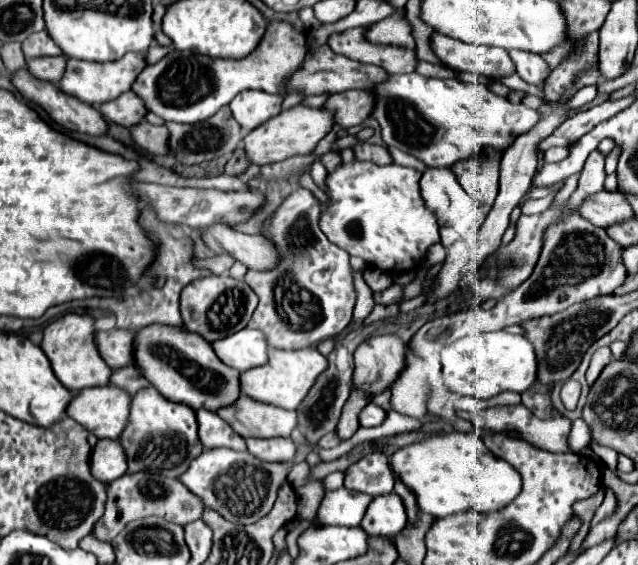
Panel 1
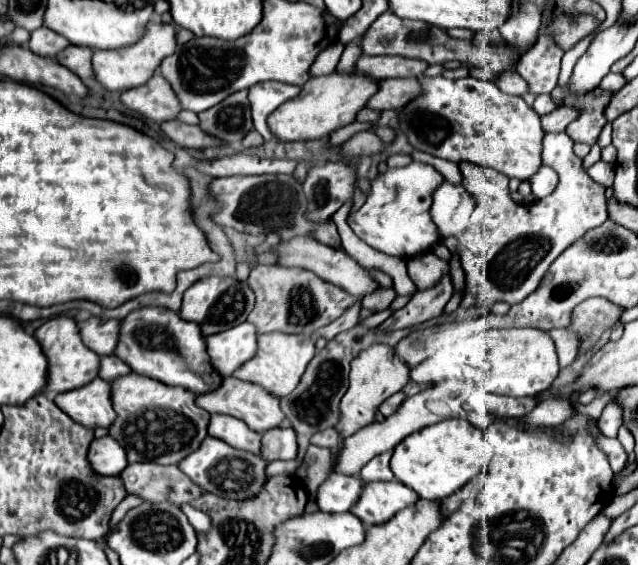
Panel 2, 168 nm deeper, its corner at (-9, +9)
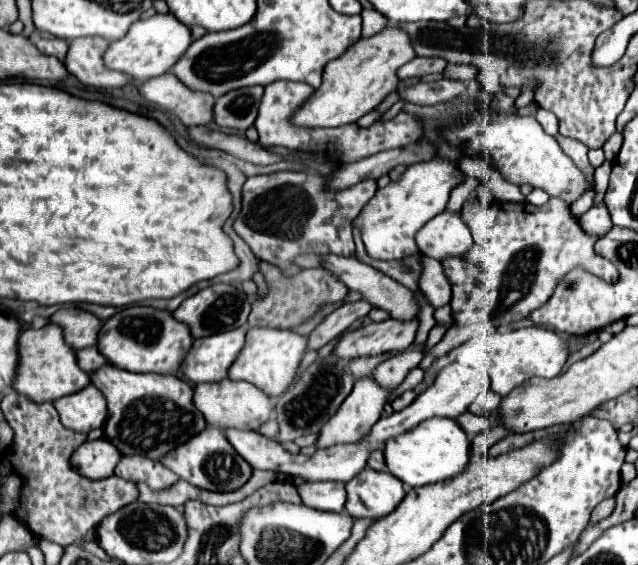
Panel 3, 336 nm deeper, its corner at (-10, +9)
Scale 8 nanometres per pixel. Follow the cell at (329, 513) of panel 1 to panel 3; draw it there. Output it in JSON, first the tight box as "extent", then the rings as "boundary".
{"extent":[300,481,346,513],"boundary":[[[322,481],[322,483],[302,483],[300,497],[306,507],[340,513],[346,503],[346,483]]]}

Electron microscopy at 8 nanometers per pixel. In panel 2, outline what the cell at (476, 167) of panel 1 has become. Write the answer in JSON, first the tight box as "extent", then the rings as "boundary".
{"extent":[457,133,607,307],"boundary":[[[563,133],[563,155],[551,155],[551,167],[559,175],[556,188],[549,197],[533,203],[523,203],[523,205],[515,203],[509,197],[509,179],[505,175],[499,175],[499,171],[491,171],[487,167],[479,167],[471,163],[459,163],[459,169],[463,173],[463,187],[477,201],[475,213],[471,215],[469,231],[473,235],[479,235],[479,239],[471,239],[465,241],[463,245],[457,245],[457,255],[465,271],[465,293],[461,299],[461,307],[471,307],[477,303],[493,305],[497,301],[505,301],[509,305],[521,303],[539,287],[549,265],[567,247],[571,247],[577,239],[581,239],[589,229],[595,229],[607,221],[605,189],[589,179],[581,163],[583,161],[573,153],[573,139],[569,139],[569,135]]]}

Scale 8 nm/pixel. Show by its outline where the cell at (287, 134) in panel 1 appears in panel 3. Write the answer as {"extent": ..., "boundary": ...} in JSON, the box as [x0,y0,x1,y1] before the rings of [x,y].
{"extent":[292,27,414,127],"boundary":[[[386,27],[370,39],[360,39],[344,55],[324,67],[322,85],[300,105],[292,115],[292,123],[300,127],[340,127],[356,123],[362,115],[370,113],[386,95],[398,89],[396,69],[408,63],[414,55],[408,35],[396,27]]]}

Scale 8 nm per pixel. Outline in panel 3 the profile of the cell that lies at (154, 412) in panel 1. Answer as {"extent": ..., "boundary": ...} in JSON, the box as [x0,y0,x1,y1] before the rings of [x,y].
{"extent":[90,365,206,461],"boundary":[[[106,365],[90,377],[108,401],[108,421],[104,425],[106,439],[122,455],[142,455],[160,461],[168,451],[206,429],[204,415],[192,403],[194,389],[176,377],[130,373],[114,365]]]}

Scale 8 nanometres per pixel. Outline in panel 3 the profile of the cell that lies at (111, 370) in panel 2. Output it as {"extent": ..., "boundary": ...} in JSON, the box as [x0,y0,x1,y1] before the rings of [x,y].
{"extent":[78,347,108,373],"boundary":[[[98,347],[80,349],[80,351],[78,351],[78,363],[80,363],[80,367],[82,367],[84,371],[88,371],[88,373],[94,373],[94,371],[98,371],[100,367],[108,365],[108,361],[104,359],[104,355],[100,355]]]}

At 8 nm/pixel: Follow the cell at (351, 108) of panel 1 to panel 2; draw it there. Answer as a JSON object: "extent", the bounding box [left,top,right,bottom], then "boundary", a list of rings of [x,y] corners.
{"extent":[367,77,421,111],"boundary":[[[405,77],[405,79],[383,79],[379,85],[379,91],[371,97],[367,107],[385,111],[385,109],[401,109],[405,103],[413,101],[421,95],[421,83],[417,77]]]}

